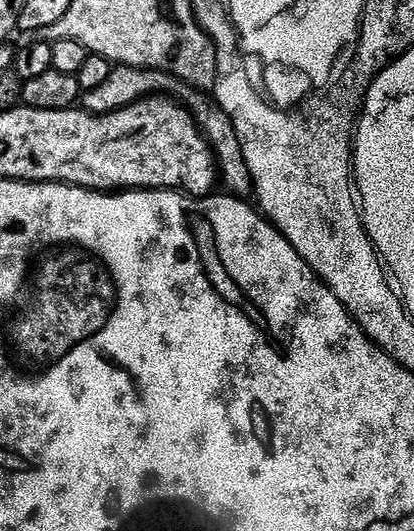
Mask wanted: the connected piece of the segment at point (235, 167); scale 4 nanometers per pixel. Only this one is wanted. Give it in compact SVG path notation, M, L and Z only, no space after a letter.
M117 65L110 70L107 81L103 81L103 85L99 85L96 89L84 92L79 103L91 115L106 115L109 111L129 107L132 103L138 103L139 100L156 96L158 93L172 97L178 104L184 105L192 115L197 130L205 136L205 141L213 153L220 182L222 184L225 182L224 190L234 197L248 196L253 191L253 178L247 169L247 163L243 161L243 151L235 129L216 102L206 92L205 96L196 86L182 83L174 75L167 75L164 71L144 71L137 67Z

